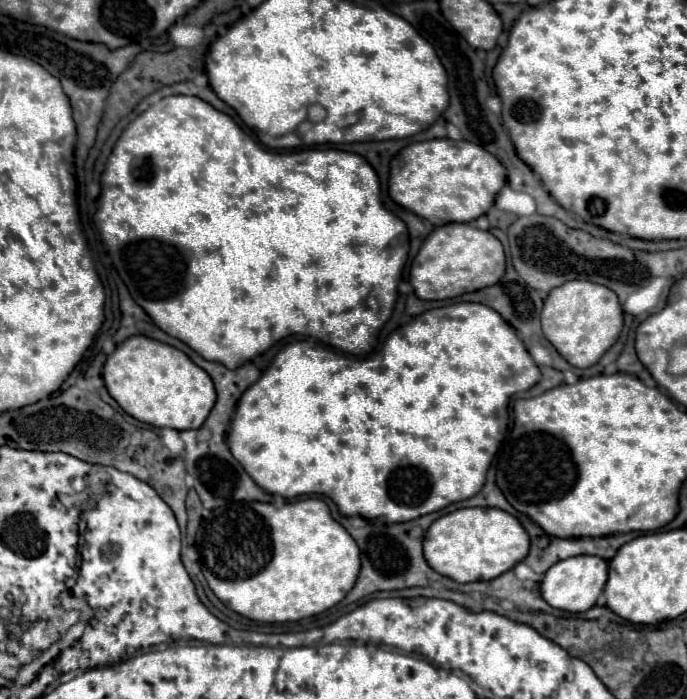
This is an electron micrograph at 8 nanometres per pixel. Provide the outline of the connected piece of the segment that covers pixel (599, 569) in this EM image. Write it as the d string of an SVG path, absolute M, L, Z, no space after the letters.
M573 556L553 564L543 580L541 580L541 594L543 598L559 610L567 612L585 612L597 604L599 594L607 584L607 560L599 556Z

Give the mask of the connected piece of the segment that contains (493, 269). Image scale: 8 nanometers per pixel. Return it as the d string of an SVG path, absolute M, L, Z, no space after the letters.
M445 224L435 228L423 242L411 264L411 286L421 300L449 300L467 292L493 286L507 268L503 244L485 230L471 224Z

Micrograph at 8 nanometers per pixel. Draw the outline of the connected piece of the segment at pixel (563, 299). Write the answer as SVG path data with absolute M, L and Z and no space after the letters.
M571 280L559 288L553 288L545 298L541 324L545 338L571 366L589 368L597 364L601 356L617 342L623 330L623 308L617 294L607 286L587 280Z

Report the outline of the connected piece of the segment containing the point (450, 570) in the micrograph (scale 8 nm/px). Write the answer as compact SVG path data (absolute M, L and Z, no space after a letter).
M459 508L435 520L423 540L429 566L455 582L493 580L523 562L529 546L531 540L521 522L499 508Z

